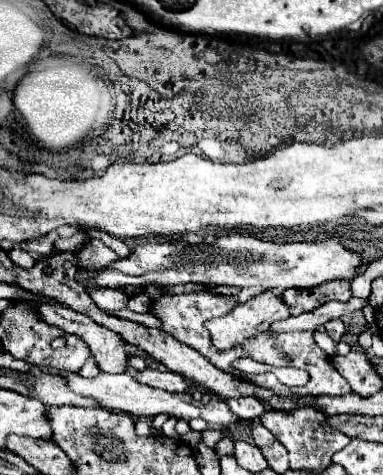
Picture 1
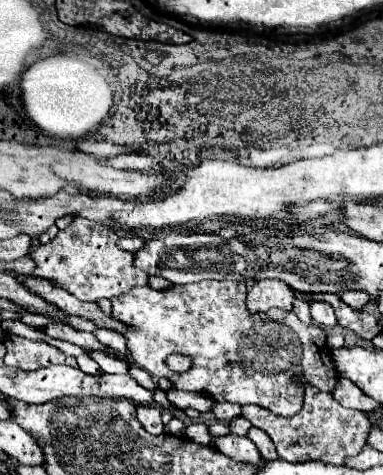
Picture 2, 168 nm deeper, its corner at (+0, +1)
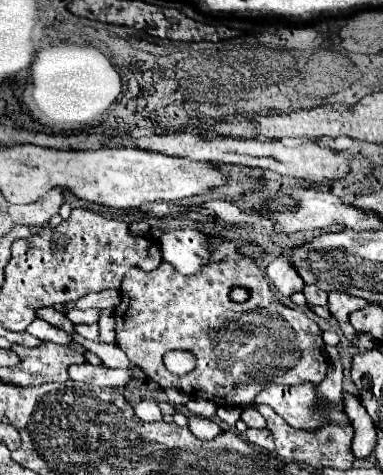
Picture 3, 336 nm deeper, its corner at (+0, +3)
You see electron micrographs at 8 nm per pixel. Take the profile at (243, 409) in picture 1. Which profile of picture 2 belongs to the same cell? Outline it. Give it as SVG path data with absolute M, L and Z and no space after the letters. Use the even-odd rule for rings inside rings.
M217 402L217 404L213 404L213 412L219 420L231 422L233 418L241 416L241 406L235 404L235 402L231 402L231 404L229 402Z

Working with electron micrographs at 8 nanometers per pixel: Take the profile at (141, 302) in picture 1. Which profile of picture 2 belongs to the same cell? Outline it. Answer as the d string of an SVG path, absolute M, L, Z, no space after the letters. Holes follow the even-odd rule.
M75 218L69 228L59 230L51 244L33 246L29 254L37 262L33 276L55 280L59 286L69 290L79 300L97 302L99 298L121 296L135 286L147 284L147 274L135 270L133 266L133 254L117 248L115 230L85 218Z

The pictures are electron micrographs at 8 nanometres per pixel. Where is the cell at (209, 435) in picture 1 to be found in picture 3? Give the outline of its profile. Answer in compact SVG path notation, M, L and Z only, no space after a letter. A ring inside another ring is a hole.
M271 384L267 386L265 390L261 390L255 400L251 404L247 404L243 408L243 414L241 414L241 420L251 426L251 428L263 428L265 426L265 418L259 414L259 406L261 404L267 404L271 406L289 426L293 428L299 428L299 430L307 430L307 432L313 432L317 428L323 428L323 426L329 426L329 424L337 424L337 426L349 426L349 418L347 414L343 412L341 406L337 404L331 404L327 400L323 400L317 392L317 384L297 384L297 386L279 386L279 384Z

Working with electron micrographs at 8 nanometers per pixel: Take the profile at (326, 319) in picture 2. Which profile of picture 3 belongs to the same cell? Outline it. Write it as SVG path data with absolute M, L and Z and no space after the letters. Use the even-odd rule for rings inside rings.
M307 284L307 286L303 288L303 294L305 294L305 298L307 298L309 304L327 306L327 292L323 292L323 290L315 288L315 286L309 286L309 284Z

